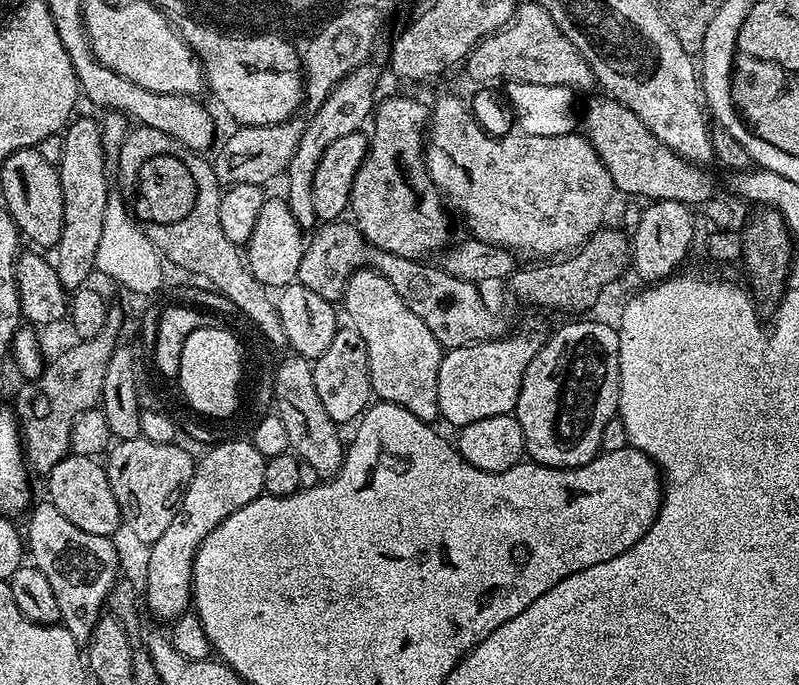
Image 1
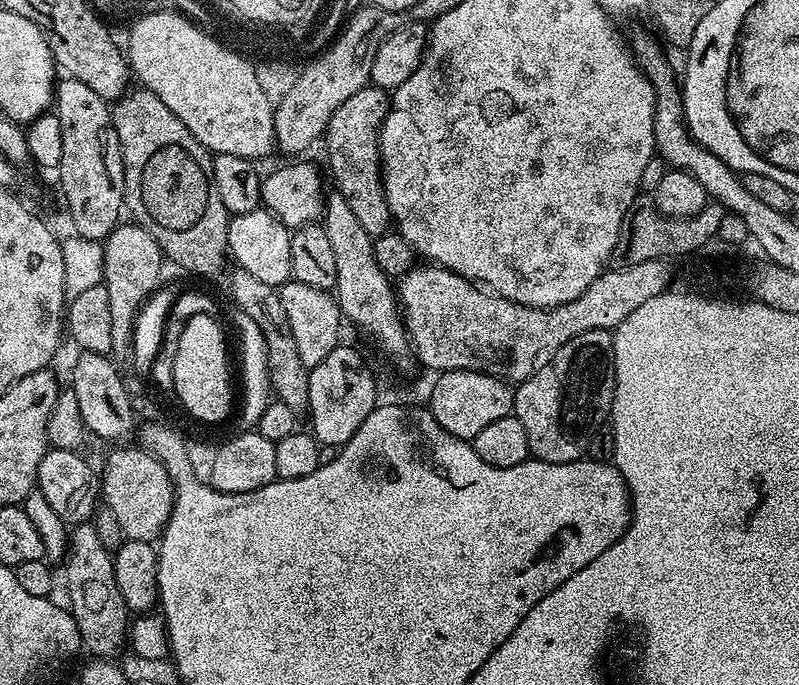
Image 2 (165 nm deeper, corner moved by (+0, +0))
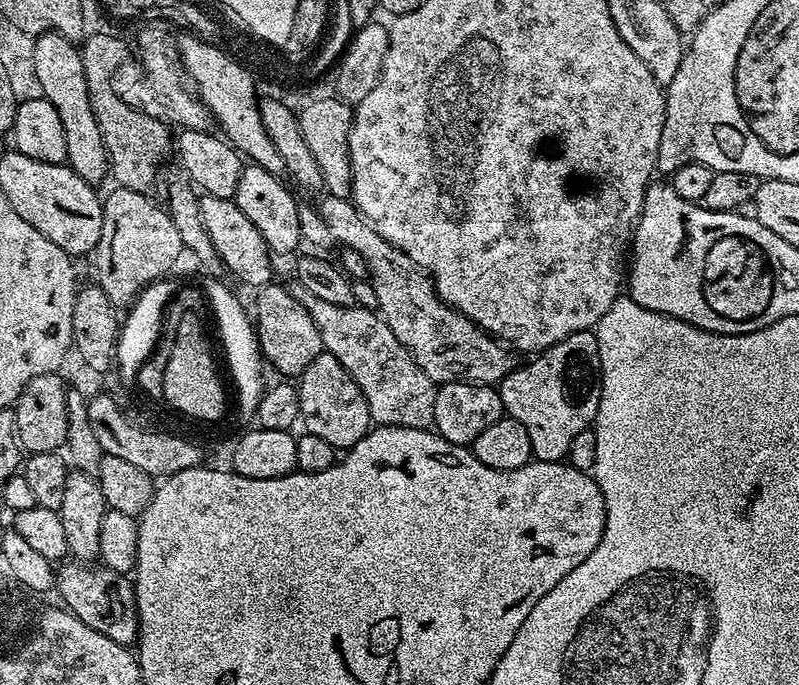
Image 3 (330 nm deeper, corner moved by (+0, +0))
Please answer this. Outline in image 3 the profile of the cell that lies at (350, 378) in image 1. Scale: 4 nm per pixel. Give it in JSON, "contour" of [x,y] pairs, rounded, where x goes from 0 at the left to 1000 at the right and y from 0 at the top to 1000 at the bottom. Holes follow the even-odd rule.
{"contour":[[[404,512],[383,534],[383,540],[373,552],[375,569],[375,613],[380,631],[398,634],[413,651],[422,657],[434,657],[444,651],[467,623],[466,606],[458,593],[458,581],[453,569],[448,569],[448,558],[418,523],[418,517]]]}

